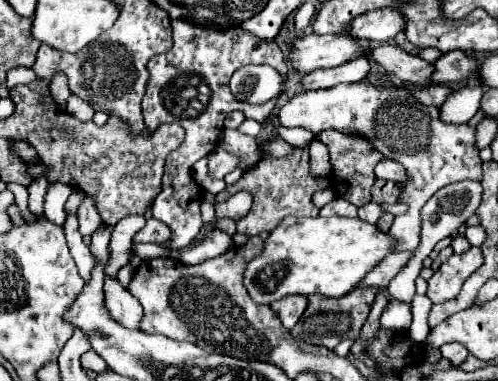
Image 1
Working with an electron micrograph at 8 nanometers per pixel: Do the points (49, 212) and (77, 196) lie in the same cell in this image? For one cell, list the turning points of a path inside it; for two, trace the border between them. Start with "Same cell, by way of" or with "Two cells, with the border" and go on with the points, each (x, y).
Two cells, with the border (67, 213), (65, 211), (65, 204), (68, 201), (69, 196), (74, 191), (74, 189)

